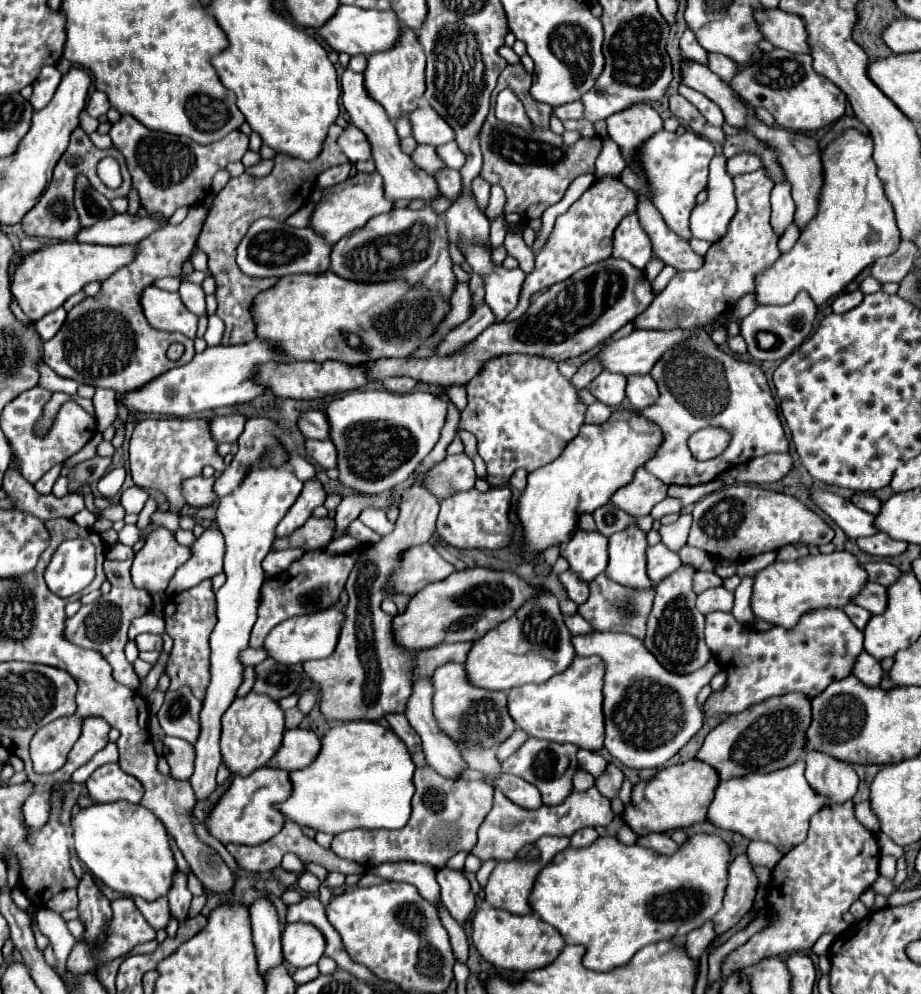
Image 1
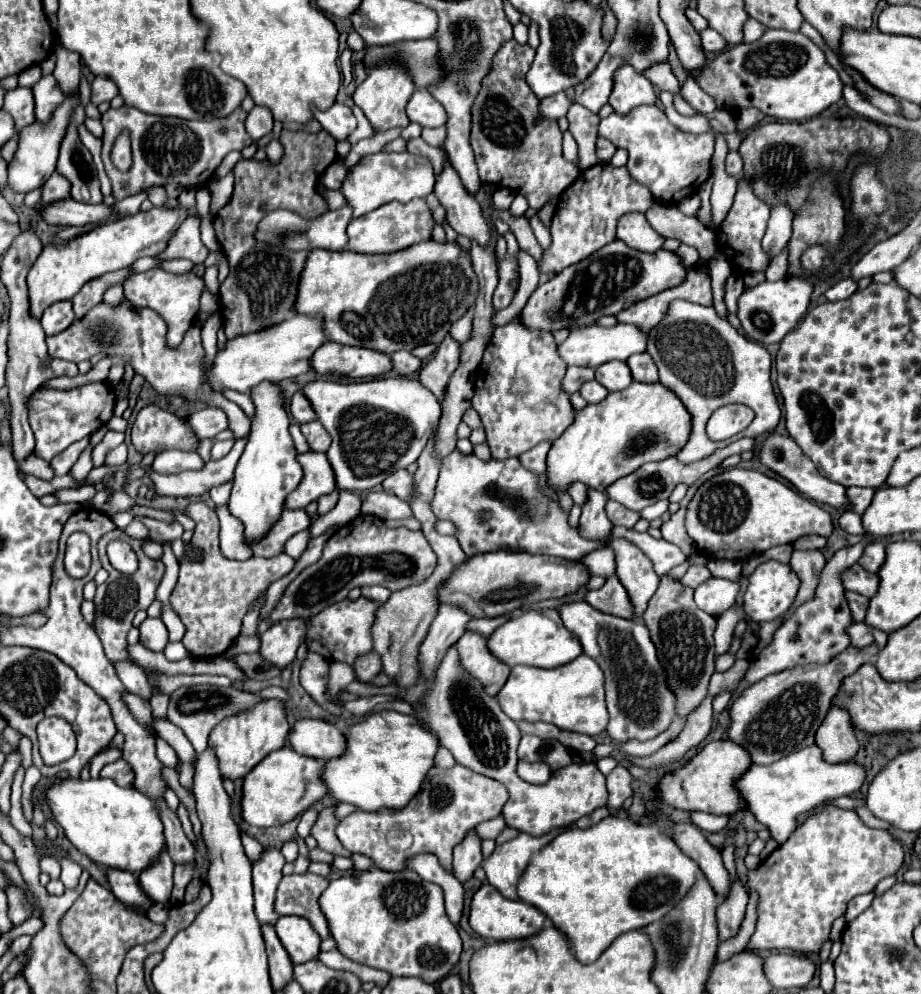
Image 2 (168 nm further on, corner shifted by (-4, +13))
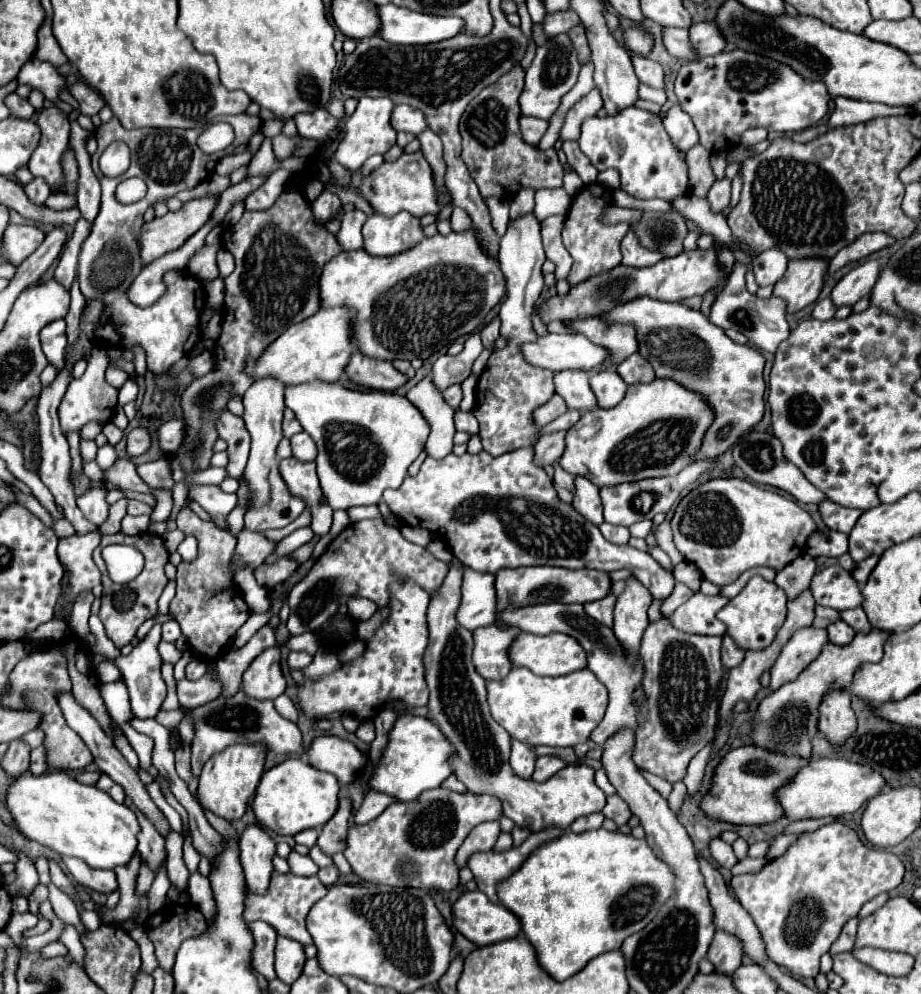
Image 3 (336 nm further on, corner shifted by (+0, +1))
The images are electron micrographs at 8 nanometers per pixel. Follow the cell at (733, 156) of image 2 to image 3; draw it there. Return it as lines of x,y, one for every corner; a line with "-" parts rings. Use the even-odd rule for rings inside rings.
722,178
722,180
716,180
708,192
708,202
712,206
714,212
722,212
728,202
730,202
730,180
728,178

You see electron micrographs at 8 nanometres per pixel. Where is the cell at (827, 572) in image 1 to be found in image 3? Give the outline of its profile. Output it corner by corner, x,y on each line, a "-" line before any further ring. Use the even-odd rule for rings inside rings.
754,576
744,586
744,590
718,612
718,616
726,624
726,634
730,634
740,648
744,650
766,648
774,640
782,622
786,620
786,602
788,596
782,588
778,588
774,582
764,580
762,576

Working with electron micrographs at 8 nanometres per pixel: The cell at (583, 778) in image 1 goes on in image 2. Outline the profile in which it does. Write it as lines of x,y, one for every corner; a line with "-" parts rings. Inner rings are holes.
668,576
662,578
660,588
656,590
656,594
652,596
642,620
650,630
650,638
656,646
658,652
658,660
666,672
666,682
668,688
672,690
672,694
676,696
676,720
672,720
670,728
666,732
662,732
660,736
640,742
640,740
628,740
624,744
610,744
610,746
598,746
594,752
598,754
598,758
612,754
614,750
620,750
624,754
632,754
632,756
650,756
656,750
660,750
662,746
666,746
668,742
676,740
678,734
682,732
686,718
700,706
700,702
706,698
708,694
708,682
714,674
714,630
716,630
716,618
698,610
698,606
692,600
692,588
682,586
676,580
670,580

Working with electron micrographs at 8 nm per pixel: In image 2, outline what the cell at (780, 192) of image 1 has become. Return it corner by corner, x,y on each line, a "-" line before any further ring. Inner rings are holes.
778,204
776,208
772,208
768,230
762,238
762,248
766,256
770,258
778,256
786,248
790,236
792,236
792,212
784,204

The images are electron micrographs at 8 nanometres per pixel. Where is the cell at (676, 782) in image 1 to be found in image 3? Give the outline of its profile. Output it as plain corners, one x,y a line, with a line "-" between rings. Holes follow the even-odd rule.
742,746
730,750
714,770
712,786
702,798
700,808
712,820
722,820
730,824
768,824
780,818
780,808
772,800
772,792
792,776
792,770
800,768
800,760
784,760
782,756
772,756
772,752
762,752
756,746

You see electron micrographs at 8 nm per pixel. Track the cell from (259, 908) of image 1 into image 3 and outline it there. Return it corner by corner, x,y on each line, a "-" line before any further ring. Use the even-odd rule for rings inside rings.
252,824
240,836
240,852
248,890
252,894
264,896
270,888
270,878
274,872
272,866
272,858
276,854
274,840
258,824

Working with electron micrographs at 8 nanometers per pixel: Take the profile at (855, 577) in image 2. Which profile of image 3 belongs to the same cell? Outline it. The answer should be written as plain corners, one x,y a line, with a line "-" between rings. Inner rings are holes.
830,566
820,570
812,578
810,588
816,604
820,606
850,610
850,608
862,606
864,602
858,582
852,578
850,572
846,572
840,566

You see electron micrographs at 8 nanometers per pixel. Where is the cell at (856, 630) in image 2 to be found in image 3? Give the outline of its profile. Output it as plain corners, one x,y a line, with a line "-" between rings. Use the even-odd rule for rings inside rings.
838,620
836,624
828,626
828,638
830,638
832,644
846,646
846,644
850,644
854,640
854,636
856,636
856,632
842,620

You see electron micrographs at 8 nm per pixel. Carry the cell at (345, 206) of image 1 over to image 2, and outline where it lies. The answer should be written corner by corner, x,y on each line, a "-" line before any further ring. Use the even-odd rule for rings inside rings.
378,152
372,156
364,156
354,168
350,169
342,184
342,192
348,200
348,206
354,208
354,218
364,216
392,200
410,202
412,198
426,198
432,190
434,190
432,164
428,164
424,156
412,156
410,152
400,154

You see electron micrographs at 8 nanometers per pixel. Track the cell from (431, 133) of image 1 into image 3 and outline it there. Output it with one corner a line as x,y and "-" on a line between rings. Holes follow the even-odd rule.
398,104
392,110
392,126
396,128
396,132
410,132
414,136
422,134
424,130
428,130
428,122
424,118
424,114
412,106
406,104

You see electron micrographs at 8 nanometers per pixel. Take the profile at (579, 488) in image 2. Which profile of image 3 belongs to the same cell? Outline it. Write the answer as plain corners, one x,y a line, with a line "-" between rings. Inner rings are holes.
558,462
554,464
554,482
556,482
558,488
566,488
566,490
574,492
574,476
568,474
568,472
564,472
564,470
558,466

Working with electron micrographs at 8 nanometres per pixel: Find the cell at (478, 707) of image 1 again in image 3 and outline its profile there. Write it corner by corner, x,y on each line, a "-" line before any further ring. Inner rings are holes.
496,626
474,630
472,664
486,682
502,680
512,670
512,664
508,660
508,644
516,634
520,634
518,628
514,628
512,632
504,632

